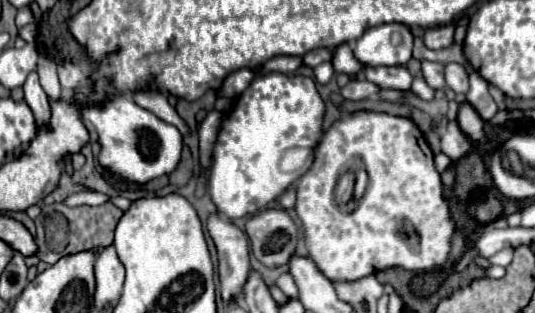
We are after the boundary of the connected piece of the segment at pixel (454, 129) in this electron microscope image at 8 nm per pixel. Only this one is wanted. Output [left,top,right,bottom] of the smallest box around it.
[441,121,471,163]

